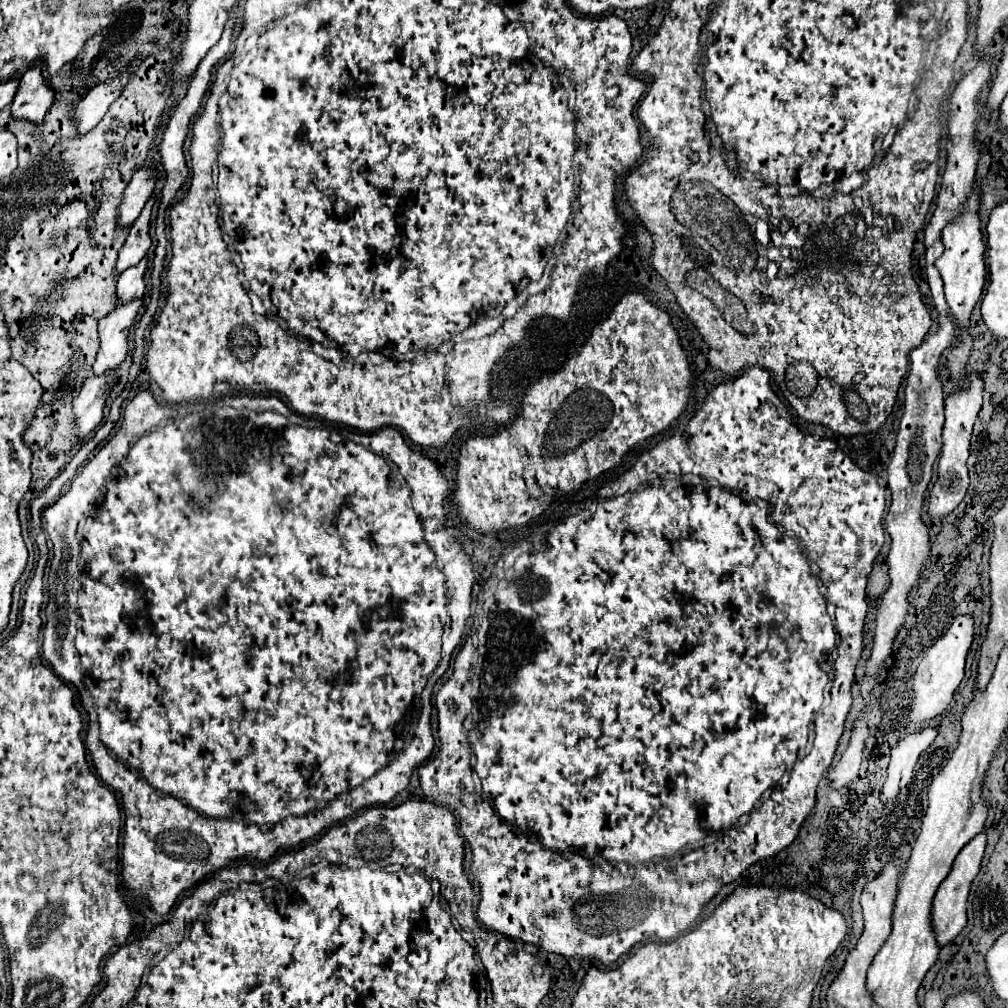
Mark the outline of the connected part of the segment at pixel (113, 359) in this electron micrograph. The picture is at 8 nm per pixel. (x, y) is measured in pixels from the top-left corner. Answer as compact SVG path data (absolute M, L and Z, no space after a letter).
M130 301L124 305L118 305L116 309L112 309L106 317L100 319L98 323L98 335L100 335L100 349L94 361L94 375L104 375L106 371L116 369L126 353L130 351L128 347L128 333L130 327L138 315L142 307L142 301Z

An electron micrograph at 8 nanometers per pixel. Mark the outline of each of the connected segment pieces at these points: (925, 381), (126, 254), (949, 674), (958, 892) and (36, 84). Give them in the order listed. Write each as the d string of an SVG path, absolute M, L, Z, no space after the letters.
M936 241L934 247L930 247L926 251L926 279L936 303L936 309L940 313L938 323L940 329L928 337L920 347L916 347L910 353L910 373L906 377L906 389L904 389L904 415L900 421L900 429L898 429L898 437L896 437L896 449L894 449L894 457L888 465L888 489L892 493L892 505L890 511L886 515L886 531L890 535L890 551L886 557L888 563L888 575L890 575L890 587L888 591L882 595L880 599L880 607L876 613L876 629L874 629L874 647L872 647L872 655L866 661L866 673L864 673L864 681L860 685L862 691L862 699L864 705L868 705L870 701L870 693L874 689L874 685L878 683L878 671L884 665L884 661L888 657L892 657L892 647L894 647L894 639L900 631L900 627L904 625L904 617L908 613L908 593L914 587L914 583L920 577L920 571L924 569L924 561L928 559L928 549L930 549L930 537L928 537L928 529L922 523L922 503L924 503L924 495L930 483L930 475L932 475L932 465L940 455L942 449L942 427L944 427L944 397L942 397L942 383L938 379L938 359L942 355L944 349L950 347L952 339L954 339L954 323L950 319L948 313L948 305L944 299L944 283L940 279L940 273L934 265L934 261L942 255L944 245L942 241Z
M150 199L146 203L146 207L142 209L140 217L134 221L134 225L130 227L128 231L128 237L118 253L118 259L116 259L116 273L122 273L126 271L128 267L134 267L136 263L140 263L150 247L150 235L148 235L148 227L150 227L150 211L152 211L152 205L154 205L154 199Z
M958 615L950 625L950 629L926 651L924 659L920 661L912 677L912 703L910 711L902 719L906 727L922 727L930 723L930 719L938 717L950 705L954 691L964 679L964 663L972 639L974 639L974 619L968 615Z
M980 833L972 841L968 841L966 847L958 853L958 859L954 861L948 877L940 883L940 887L932 899L932 929L936 933L938 947L944 947L946 943L950 943L966 927L966 899L970 893L970 883L980 869L984 847L986 847L986 835L984 833Z
M32 67L22 75L14 101L10 103L14 119L24 119L40 125L46 111L50 109L54 95L40 73L42 73L40 67Z

